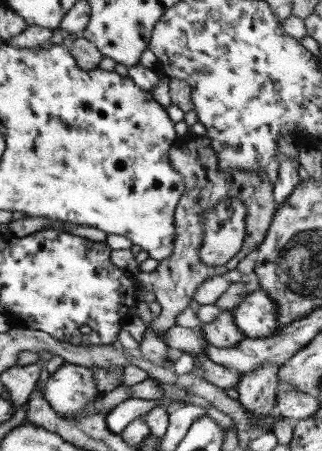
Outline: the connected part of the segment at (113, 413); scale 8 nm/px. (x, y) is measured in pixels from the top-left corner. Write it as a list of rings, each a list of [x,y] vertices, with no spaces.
[[[166,397],[155,400],[128,398],[119,403],[114,409],[111,409],[106,415],[105,420],[107,421],[108,429],[110,433],[118,435],[131,421],[161,405],[166,406],[169,414],[182,406],[176,400]]]

